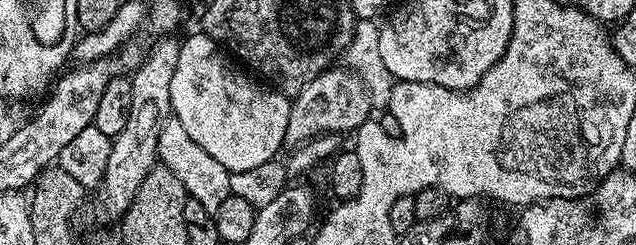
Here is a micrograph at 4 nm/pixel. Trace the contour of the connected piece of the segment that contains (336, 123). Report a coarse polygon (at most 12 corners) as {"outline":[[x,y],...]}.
{"outline":[[336,66],[294,97],[285,145],[355,133],[374,105]]}

